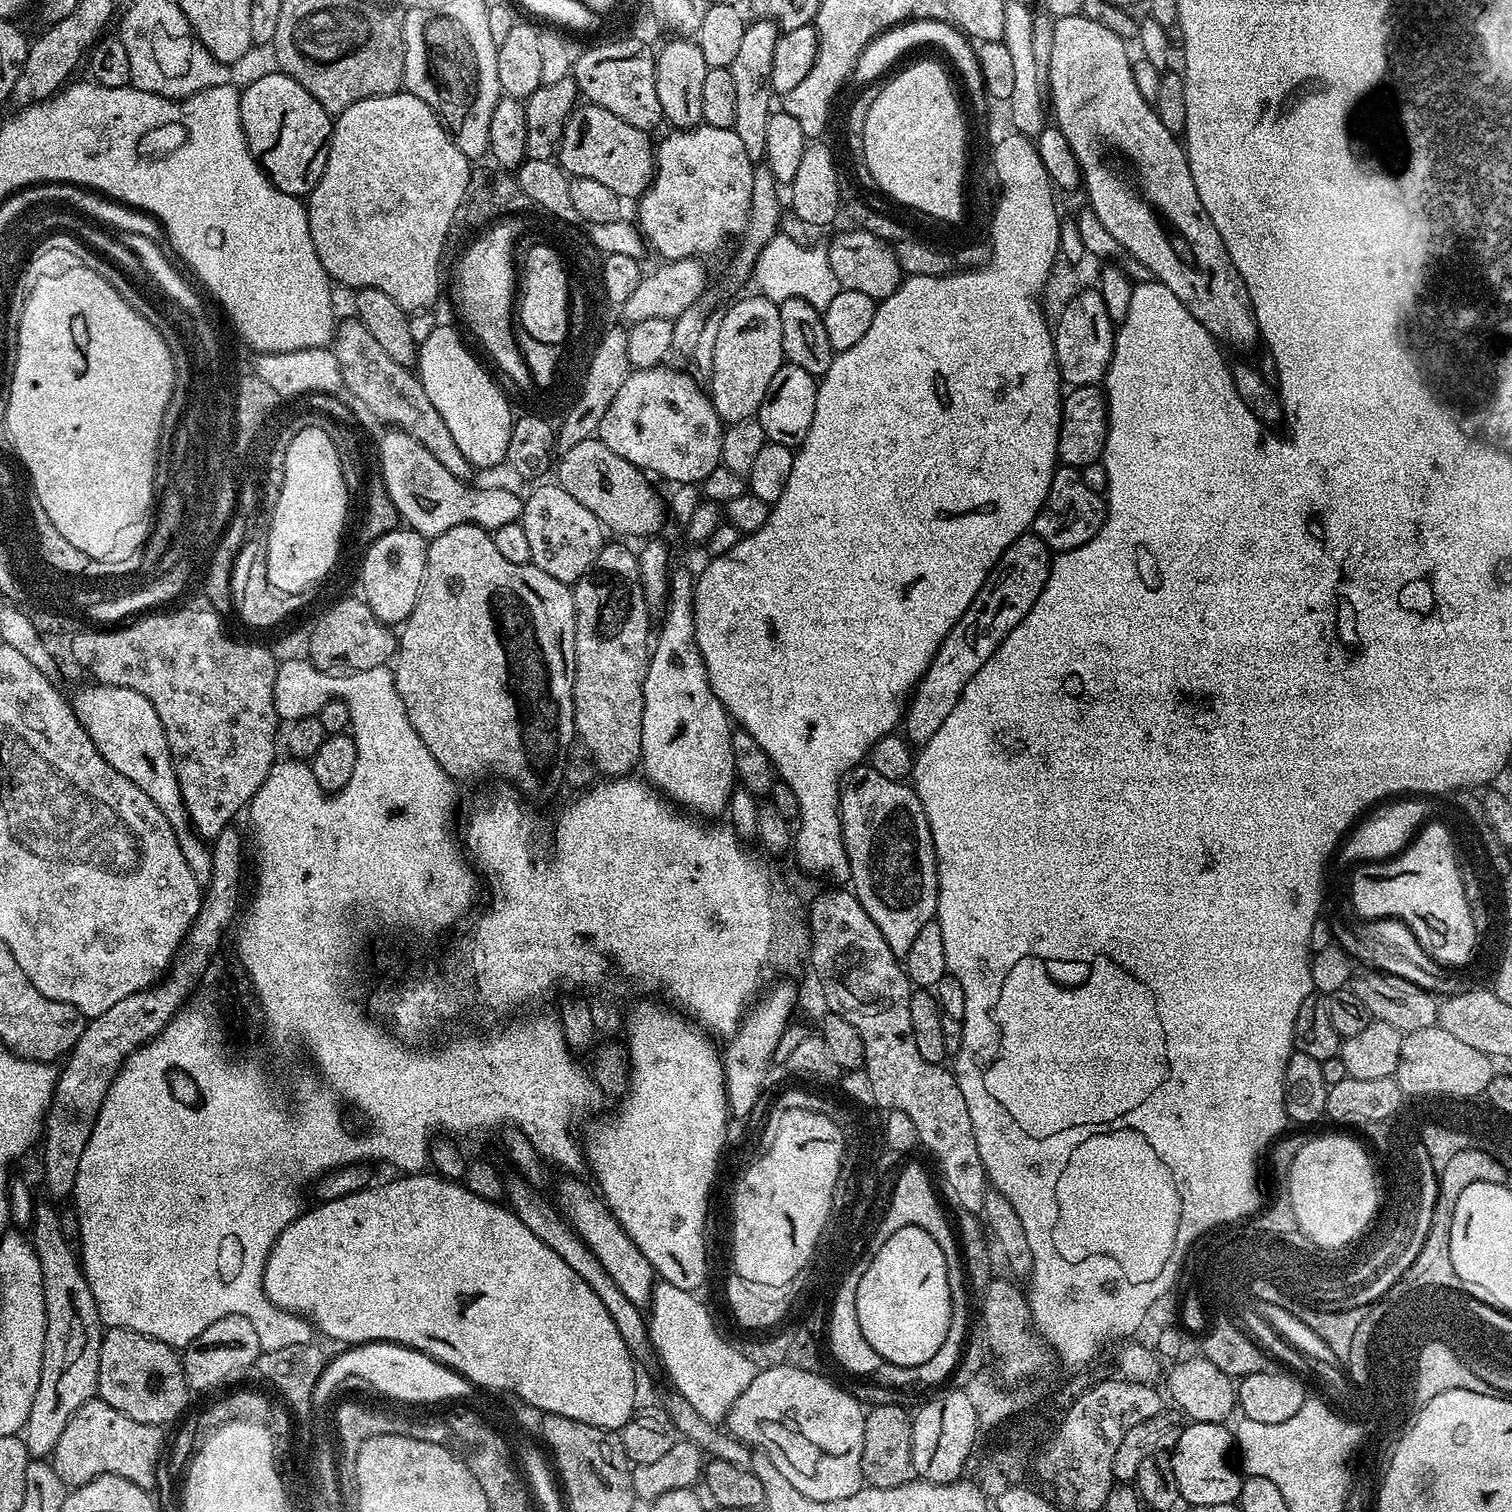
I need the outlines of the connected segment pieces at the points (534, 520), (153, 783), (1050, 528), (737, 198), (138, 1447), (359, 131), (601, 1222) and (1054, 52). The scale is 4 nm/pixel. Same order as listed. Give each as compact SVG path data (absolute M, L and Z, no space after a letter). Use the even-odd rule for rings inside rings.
M559 483L544 484L541 488L533 490L524 500L524 511L520 514L519 524L526 530L526 539L530 541L530 554L532 563L538 570L550 574L550 578L558 578L558 582L569 586L575 585L582 579L596 561L596 556L605 543L606 536L602 531L601 522L597 517L586 510L577 499L572 498Z
M88 682L85 688L78 689L70 696L70 703L98 754L102 754L102 758L106 758L106 762L110 762L110 766L122 774L122 778L130 778L130 782L134 782L134 786L138 786L138 790L142 790L142 794L146 794L146 798L150 798L150 802L162 810L166 822L170 822L174 830L182 858L186 858L186 866L190 866L200 885L207 886L210 882L212 850L196 833L192 819L184 809L174 757L168 748L168 739L158 718L158 710L150 706L150 698L142 698L138 690L130 690L126 686Z
M1060 466L1052 476L1046 502L1042 502L1031 531L1053 553L1075 553L1077 548L1083 548L1086 542L1090 542L1090 538L1098 534L1098 530L1104 524L1105 511L1105 497L1099 492L1090 490L1090 486L1086 486L1083 471Z
M701 122L669 133L661 144L655 145L656 170L651 184L639 197L637 204L640 205L636 208L634 220L647 247L651 251L653 248L661 256L661 261L708 258L711 252L719 250L724 236L739 237L747 224L754 185L754 161L750 154L746 154L746 146L742 146L742 138L738 138L735 128L719 128Z
M93 1398L66 1422L66 1430L58 1438L50 1463L68 1490L81 1488L99 1476L121 1476L134 1482L134 1486L152 1490L157 1487L156 1465L165 1447L160 1432L163 1432L161 1425L134 1422L134 1418L126 1418L122 1410L114 1410L105 1400Z
M406 90L389 96L375 96L366 98L362 102L354 102L354 106L339 113L332 126L332 139L328 146L328 161L324 167L324 173L314 186L314 190L306 197L310 238L314 238L314 250L318 250L318 258L329 277L337 285L345 284L346 287L352 288L351 290L362 288L382 290L382 294L390 294L390 298L394 298L394 302L398 302L398 306L402 306L409 314L432 306L428 304L434 303L436 295L440 292L440 255L444 252L448 231L454 228L455 211L458 210L467 192L469 171L470 162L464 157L462 150L458 150L458 146L452 140L440 117L433 112L429 104L422 102L422 98Z
M574 1176L563 1178L564 1180L558 1186L557 1201L561 1209L567 1213L573 1229L602 1262L602 1266L606 1267L606 1272L617 1283L622 1294L637 1307L647 1307L651 1303L656 1285L656 1275L649 1260L625 1234L615 1216L609 1211L607 1204L590 1186L589 1189L582 1181L576 1180L580 1178Z
M1083 14L1059 17L1053 26L1053 36L1054 42L1050 42L1050 116L1051 119L1052 116L1056 119L1053 120L1055 127L1060 128L1066 142L1069 143L1069 150L1071 150L1073 158L1078 162L1083 191L1088 191L1087 207L1092 208L1106 230L1117 239L1121 249L1125 253L1128 251L1127 255L1131 259L1145 264L1157 281L1168 286L1178 296L1182 305L1186 306L1191 314L1194 314L1194 318L1221 345L1227 346L1228 343L1232 343L1236 348L1254 347L1260 340L1260 327L1256 325L1256 316L1252 313L1252 303L1250 294L1246 290L1246 282L1242 282L1242 274L1238 274L1238 270L1222 242L1222 234L1218 234L1210 214L1206 214L1206 210L1202 206L1202 198L1198 198L1198 190L1194 186L1194 178L1190 174L1185 145L1178 139L1177 133L1166 130L1166 126L1162 126L1155 107L1145 96L1138 94L1138 86L1134 83L1134 74L1132 73L1133 57L1128 56L1129 45L1122 38L1118 38L1118 34L1114 34L1114 30L1106 30L1106 26L1102 26L1102 22L1094 22L1090 16Z

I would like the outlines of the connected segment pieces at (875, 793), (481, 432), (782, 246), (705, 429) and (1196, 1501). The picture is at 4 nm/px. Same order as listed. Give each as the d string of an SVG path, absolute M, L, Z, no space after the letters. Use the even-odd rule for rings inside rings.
M861 762L848 773L840 789L840 825L842 826L842 834L844 835L844 849L850 862L850 874L852 875L850 881L851 891L858 898L862 910L866 910L866 914L870 914L871 920L874 921L874 926L878 926L878 930L882 930L882 938L886 938L886 946L890 946L890 950L895 956L902 958L910 950L910 946L914 942L914 937L922 931L922 926L933 923L936 915L938 886L940 885L938 870L936 869L934 842L932 841L930 826L926 822L926 814L922 810L922 802L918 798L916 789L911 783L885 778L883 774L878 774L878 770L872 768L871 763Z
M438 326L426 342L418 345L418 375L426 390L426 398L430 398L430 402L434 402L434 410L442 414L442 422L446 422L458 450L466 454L473 469L503 465L508 459L514 411L508 405L503 390L468 353L467 346L454 329Z
M777 234L772 240L766 242L765 248L757 256L754 267L754 279L758 287L759 295L767 300L789 300L790 298L802 298L810 302L810 306L823 310L830 306L834 294L841 290L838 278L834 270L830 270L827 247L815 248L812 244L803 244L792 236Z
M684 388L678 398L666 404L668 414L664 420L656 420L650 412L650 420L642 422L618 420L618 408L622 408L622 402L610 402L610 410L606 410L606 418L602 418L600 423L598 437L615 454L628 459L645 473L657 472L668 480L676 480L672 482L677 485L702 482L710 470L721 467L720 443L724 428L711 399L705 393L703 396L692 388Z
M1189 1423L1175 1448L1171 1449L1174 1478L1178 1482L1180 1499L1185 1505L1218 1506L1239 1501L1242 1476L1234 1463L1233 1433L1226 1429L1224 1424Z

